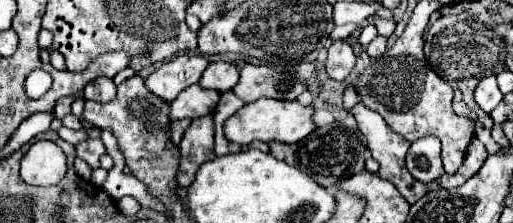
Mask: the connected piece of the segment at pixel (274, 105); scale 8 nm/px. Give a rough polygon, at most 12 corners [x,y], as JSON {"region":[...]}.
{"region":[[259,98],[225,122],[233,144],[299,142],[313,108]]}

